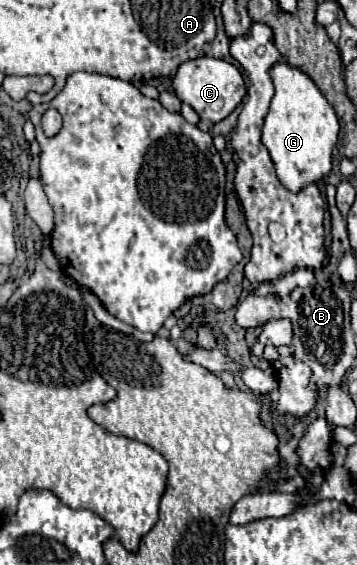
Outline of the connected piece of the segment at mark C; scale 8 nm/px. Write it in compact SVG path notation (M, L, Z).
M201 56L195 60L183 62L173 78L173 90L181 102L189 104L201 116L201 120L209 120L213 124L227 118L247 92L239 68L233 66L231 62L225 62L213 56Z

